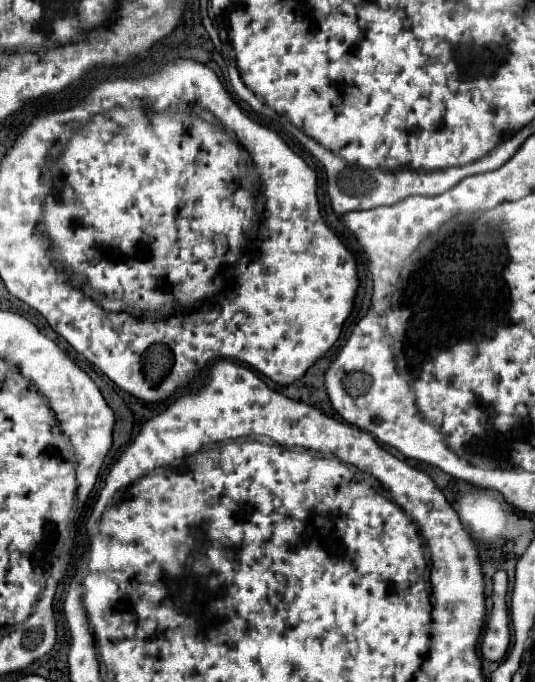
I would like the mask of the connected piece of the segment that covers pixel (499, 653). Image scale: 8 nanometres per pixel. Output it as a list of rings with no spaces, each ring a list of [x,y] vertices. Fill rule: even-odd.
[[[496,571],[494,575],[494,605],[488,615],[486,633],[480,643],[484,659],[500,661],[507,654],[510,645],[508,607],[506,607],[506,571]]]

